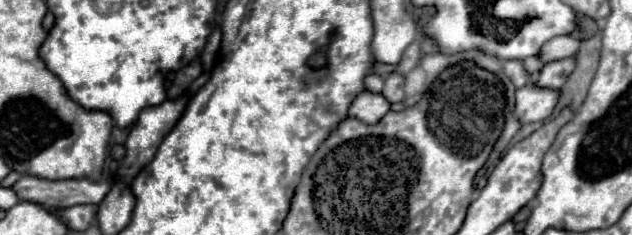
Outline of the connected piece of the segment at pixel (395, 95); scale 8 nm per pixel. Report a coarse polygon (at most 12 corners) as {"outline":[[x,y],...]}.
{"outline":[[399,72],[385,76],[387,102],[403,102],[405,78]]}

